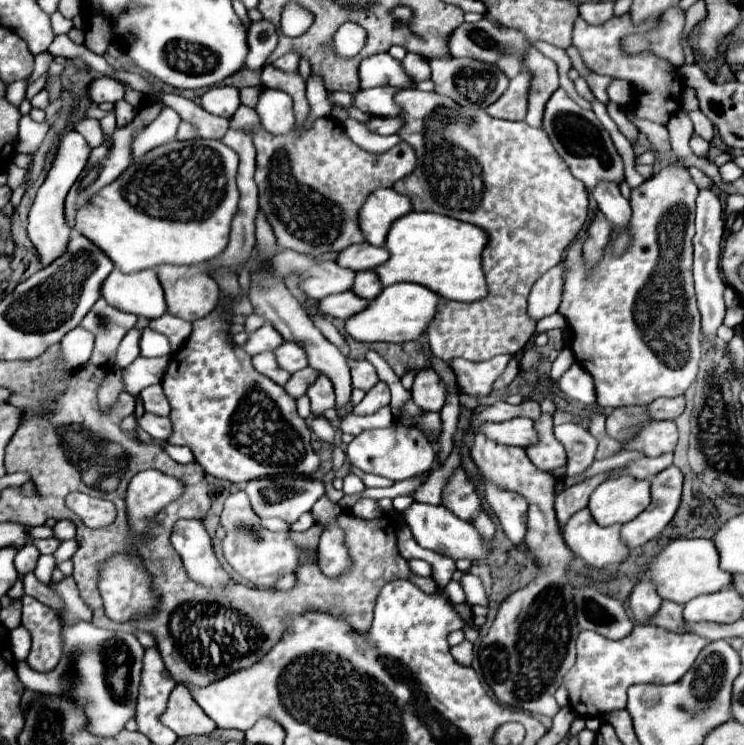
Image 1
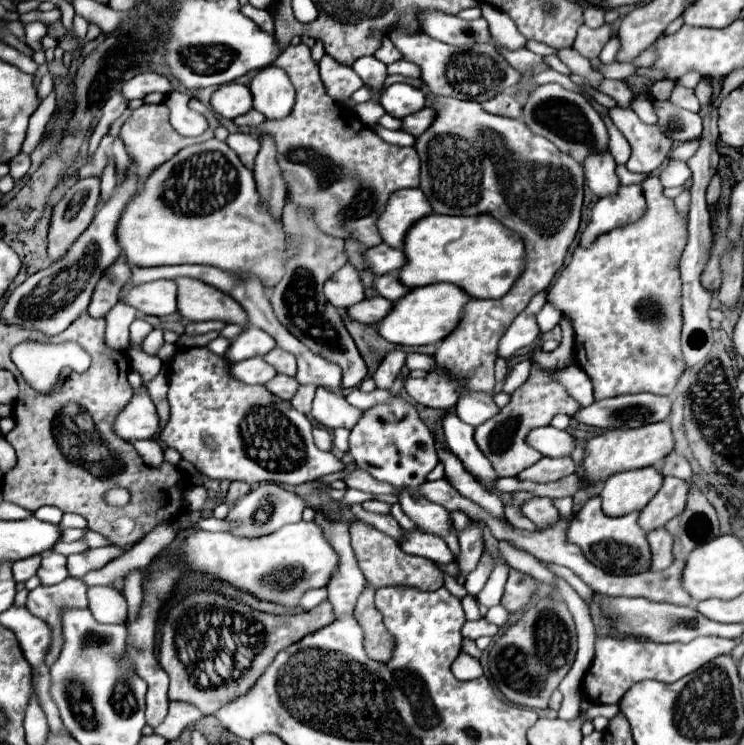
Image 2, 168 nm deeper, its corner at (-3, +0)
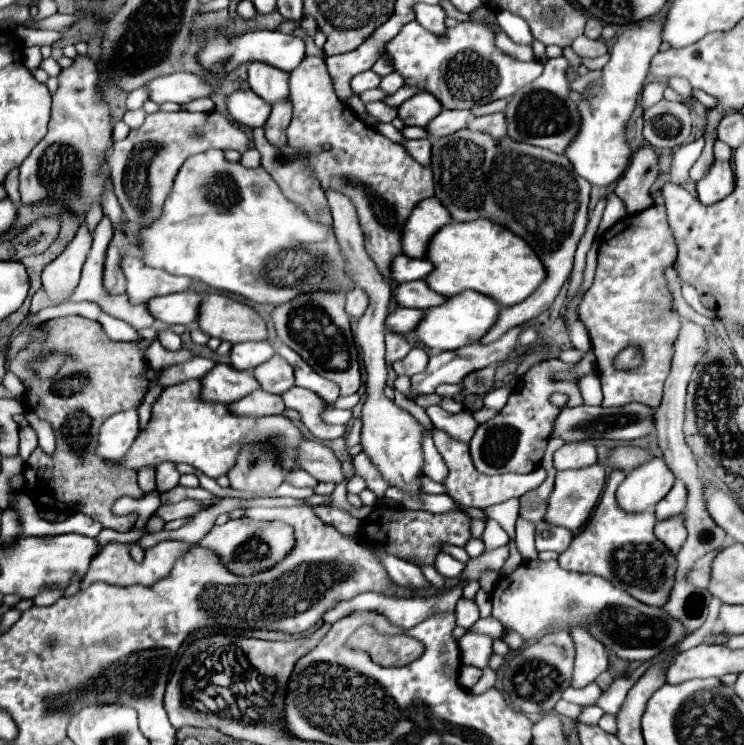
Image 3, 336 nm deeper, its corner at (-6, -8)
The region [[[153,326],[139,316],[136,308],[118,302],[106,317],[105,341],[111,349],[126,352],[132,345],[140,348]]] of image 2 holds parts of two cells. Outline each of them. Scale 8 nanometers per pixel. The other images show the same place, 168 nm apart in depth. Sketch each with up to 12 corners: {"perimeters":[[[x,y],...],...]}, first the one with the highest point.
{"perimeters":[[[118,302],[106,317],[105,341],[126,352],[136,308]],[[138,316],[130,327],[130,345],[141,348],[153,326]]]}

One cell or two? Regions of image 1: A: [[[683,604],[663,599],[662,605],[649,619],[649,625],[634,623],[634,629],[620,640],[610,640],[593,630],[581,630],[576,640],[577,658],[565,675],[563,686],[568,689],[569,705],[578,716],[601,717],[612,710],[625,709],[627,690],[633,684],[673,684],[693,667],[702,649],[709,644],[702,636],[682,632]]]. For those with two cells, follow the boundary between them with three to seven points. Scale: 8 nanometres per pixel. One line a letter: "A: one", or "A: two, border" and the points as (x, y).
A: two, border (650, 624), (666, 627), (681, 632)

